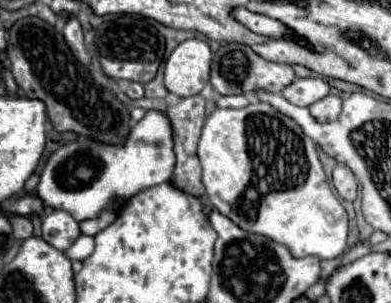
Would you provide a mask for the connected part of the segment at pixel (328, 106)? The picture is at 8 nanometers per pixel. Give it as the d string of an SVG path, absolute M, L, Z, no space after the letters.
M327 95L325 99L319 99L317 103L313 103L309 107L309 111L319 121L333 121L341 113L341 103L343 103L343 99L339 95Z

